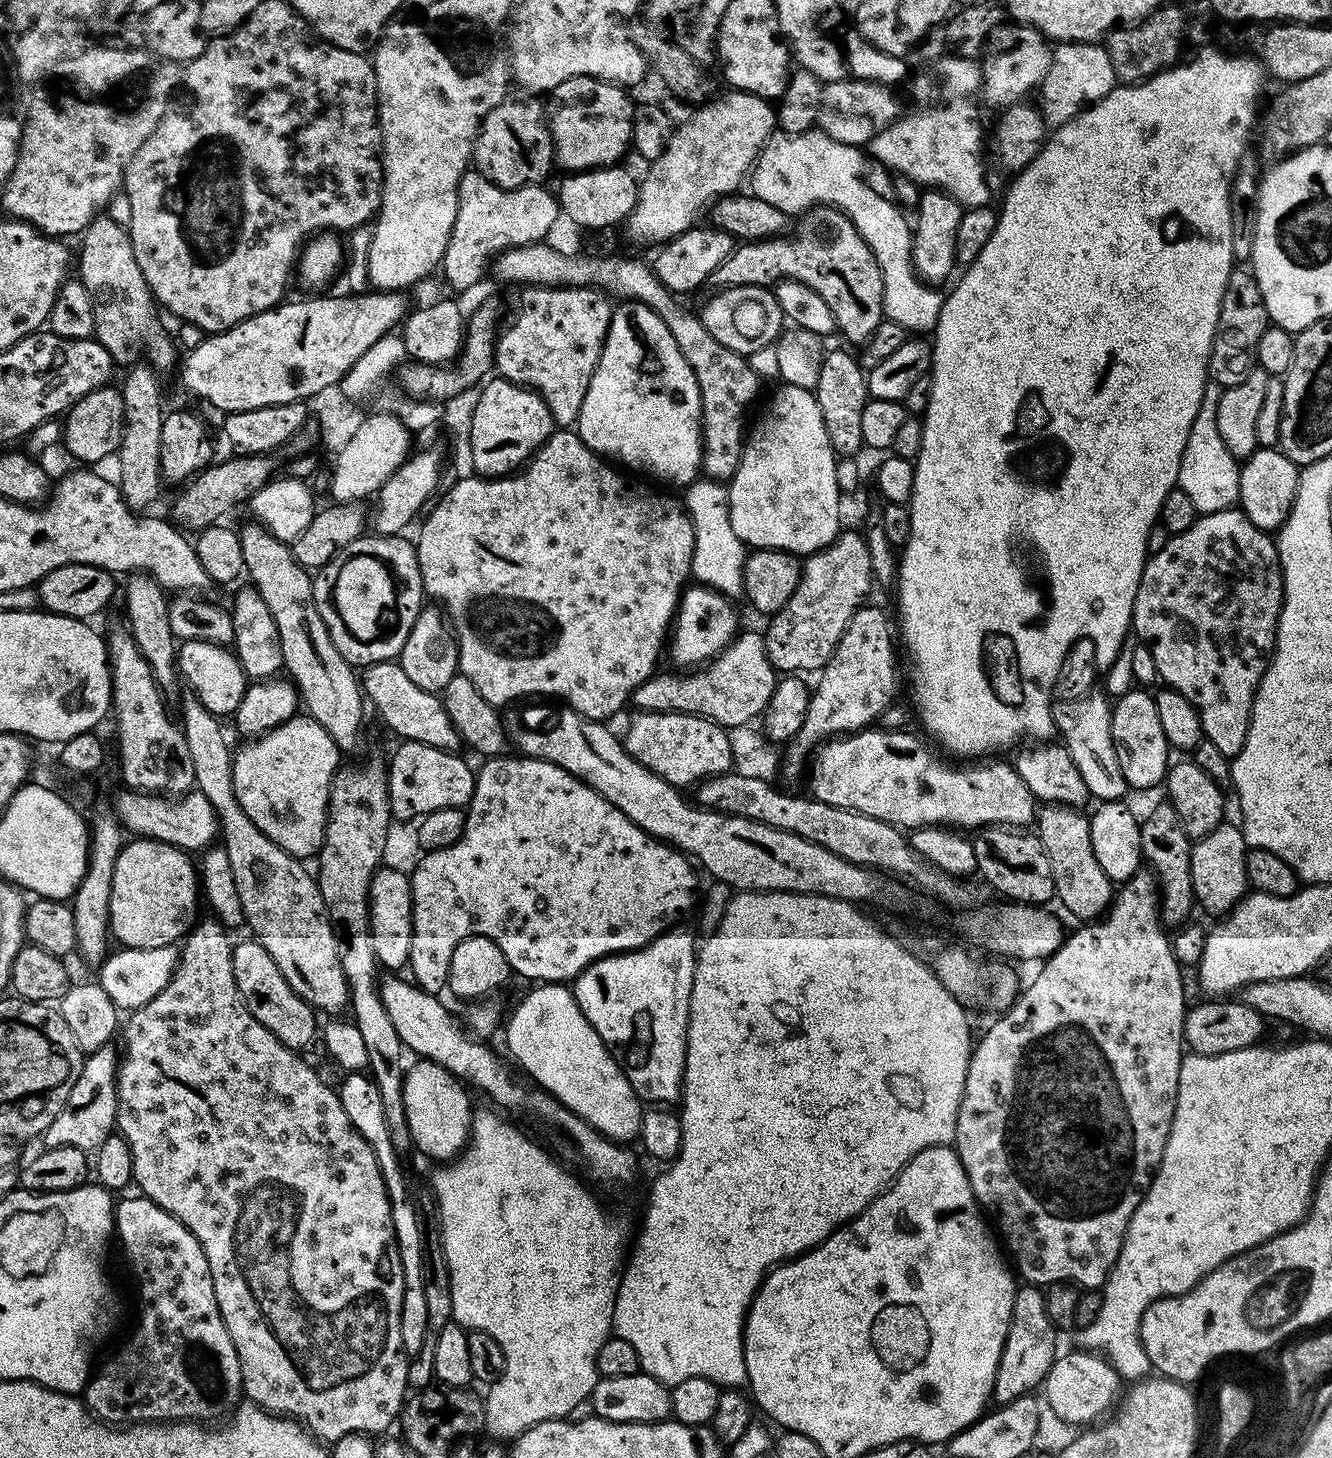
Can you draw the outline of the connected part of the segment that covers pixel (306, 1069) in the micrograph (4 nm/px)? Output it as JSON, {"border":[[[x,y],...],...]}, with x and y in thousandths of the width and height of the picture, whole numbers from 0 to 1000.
{"border":[[[157,630],[154,634],[152,632],[148,633],[137,645],[138,653],[137,650],[137,655],[134,656],[132,667],[128,671],[126,676],[116,684],[113,684],[113,687],[110,687],[110,690],[101,692],[97,696],[99,697],[97,700],[95,698],[92,700],[93,719],[92,717],[89,733],[87,733],[88,764],[86,773],[89,774],[89,778],[92,779],[98,786],[99,808],[101,811],[105,814],[106,818],[110,820],[111,822],[115,823],[119,827],[122,827],[122,830],[125,830],[131,835],[134,835],[134,838],[137,838],[137,841],[140,841],[143,844],[143,846],[146,846],[146,849],[149,849],[149,852],[155,860],[155,866],[158,868],[158,877],[161,879],[161,890],[164,890],[164,898],[167,901],[167,907],[176,920],[176,926],[179,926],[179,934],[182,937],[182,948],[183,949],[182,957],[188,962],[193,963],[195,966],[199,966],[205,971],[221,973],[228,977],[230,981],[234,983],[236,987],[241,989],[251,989],[254,986],[260,986],[260,984],[266,984],[267,982],[273,982],[274,984],[288,982],[294,977],[295,979],[298,976],[303,965],[305,955],[308,952],[306,948],[306,938],[308,931],[302,923],[302,909],[300,909],[303,874],[302,874],[302,863],[299,860],[299,852],[296,846],[294,822],[291,821],[291,814],[288,810],[284,794],[281,794],[281,789],[276,785],[275,781],[272,781],[272,778],[269,778],[269,775],[263,770],[263,767],[260,767],[260,761],[257,761],[255,748],[250,744],[248,746],[248,744],[243,743],[242,739],[225,725],[227,724],[224,721],[218,719],[212,715],[209,715],[209,712],[206,712],[206,709],[203,709],[203,706],[200,706],[200,704],[197,704],[197,701],[194,701],[194,698],[191,698],[191,695],[188,695],[188,693],[177,676],[176,665],[174,665],[174,651],[176,647],[175,645],[171,645],[170,641],[172,642],[172,640],[168,634],[161,630]]]}

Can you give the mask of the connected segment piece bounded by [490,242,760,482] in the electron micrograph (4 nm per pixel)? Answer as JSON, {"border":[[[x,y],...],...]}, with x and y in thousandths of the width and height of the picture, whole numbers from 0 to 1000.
{"border":[[[411,166],[404,167],[396,167],[388,170],[381,170],[372,176],[368,187],[375,192],[380,192],[383,195],[389,196],[405,196],[407,198],[450,198],[451,200],[459,204],[471,204],[478,209],[491,213],[500,221],[500,226],[509,235],[509,240],[512,246],[521,255],[521,259],[524,262],[526,268],[526,292],[527,294],[527,309],[526,311],[526,320],[528,326],[532,329],[541,331],[549,330],[550,326],[553,324],[553,320],[556,316],[556,311],[559,309],[560,301],[560,291],[559,294],[559,285],[562,283],[562,279],[568,274],[568,271],[571,269],[571,258],[564,252],[562,245],[556,243],[555,241],[548,240],[527,224],[525,216],[522,213],[515,214],[511,211],[508,207],[508,204],[502,198],[498,198],[492,189],[489,187],[489,180],[477,178],[473,176],[426,176],[423,173],[420,173],[417,170],[414,170]]]}

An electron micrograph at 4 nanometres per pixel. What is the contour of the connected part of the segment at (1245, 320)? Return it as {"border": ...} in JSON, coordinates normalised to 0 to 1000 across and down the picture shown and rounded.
{"border":[[[926,183],[923,191],[920,191],[920,199],[917,202],[916,215],[914,215],[914,224],[911,229],[910,239],[907,243],[908,261],[915,265],[917,267],[920,267],[923,265],[929,265],[929,262],[932,262],[932,259],[935,259],[935,257],[938,257],[938,254],[943,250],[944,232],[947,230],[952,224],[953,224],[953,220],[952,213],[950,213],[950,207],[947,204],[947,199],[944,199],[943,190],[940,189],[936,183]]]}

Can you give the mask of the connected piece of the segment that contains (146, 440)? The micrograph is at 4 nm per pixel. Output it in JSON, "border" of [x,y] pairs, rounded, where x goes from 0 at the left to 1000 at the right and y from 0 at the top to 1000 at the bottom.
{"border":[[[100,252],[90,266],[93,274],[93,292],[90,298],[90,329],[89,334],[97,348],[108,350],[111,345],[120,337],[120,301],[124,283],[120,283],[120,263],[117,261],[118,256],[110,252]]]}

